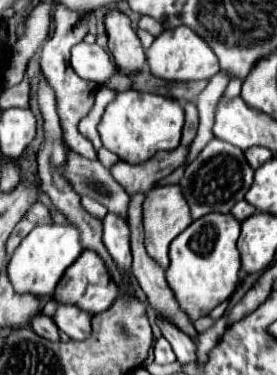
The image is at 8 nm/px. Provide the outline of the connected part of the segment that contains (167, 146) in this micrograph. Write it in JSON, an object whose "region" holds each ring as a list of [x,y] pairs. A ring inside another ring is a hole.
{"region":[[[128,90],[118,92],[114,102],[106,106],[104,116],[98,124],[98,132],[106,150],[118,154],[120,160],[128,164],[142,164],[160,150],[174,150],[180,144],[182,126],[184,126],[184,108],[178,100]]]}

